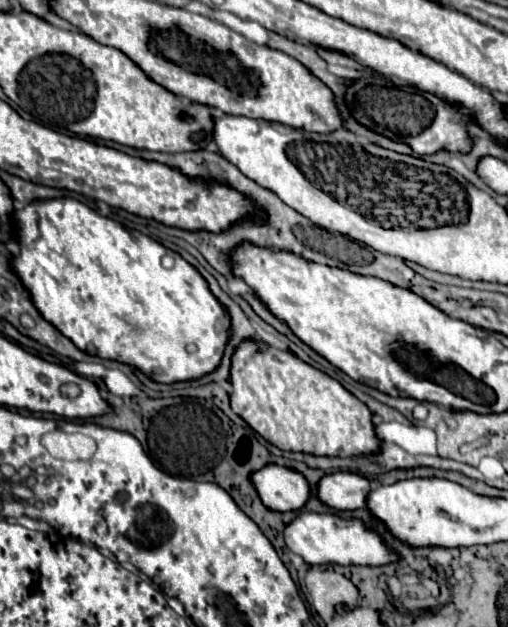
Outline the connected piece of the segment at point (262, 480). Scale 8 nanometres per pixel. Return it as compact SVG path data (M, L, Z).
M267 465L251 479L263 505L271 511L299 511L311 497L309 481L299 471L281 465Z

